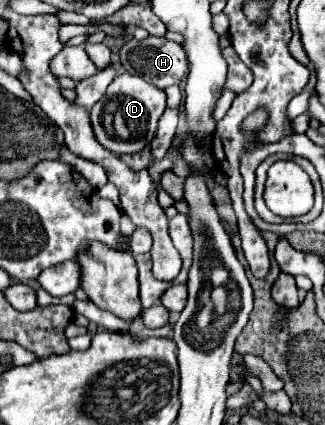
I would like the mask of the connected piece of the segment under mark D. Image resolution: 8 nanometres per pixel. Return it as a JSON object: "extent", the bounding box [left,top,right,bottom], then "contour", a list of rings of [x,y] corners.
{"extent":[90,72,166,154],"contour":[[[122,72],[112,80],[104,98],[98,100],[90,110],[90,120],[92,120],[96,140],[114,154],[140,152],[146,144],[152,142],[164,108],[166,108],[164,90],[156,88],[154,84],[148,84],[140,76]]]}

